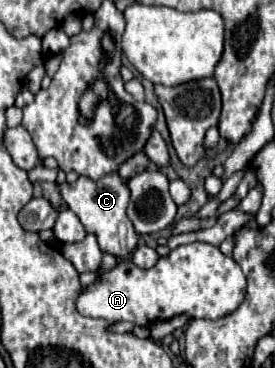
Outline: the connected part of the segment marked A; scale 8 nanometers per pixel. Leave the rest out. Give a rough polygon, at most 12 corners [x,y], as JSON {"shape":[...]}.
{"shape":[[175,247],[153,269],[117,261],[77,309],[151,327],[219,319],[245,297],[233,257]]}

